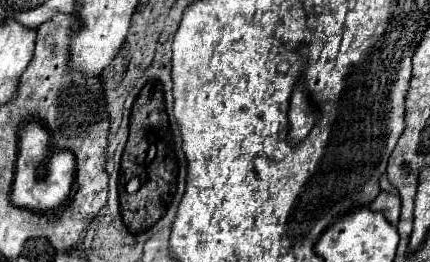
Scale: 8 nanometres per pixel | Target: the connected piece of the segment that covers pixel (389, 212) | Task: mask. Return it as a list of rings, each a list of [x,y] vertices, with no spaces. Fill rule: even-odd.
[[[380,192],[376,196],[376,200],[370,204],[370,208],[374,212],[382,212],[392,226],[398,224],[398,216],[400,216],[400,198],[398,196],[388,194],[388,192]]]

